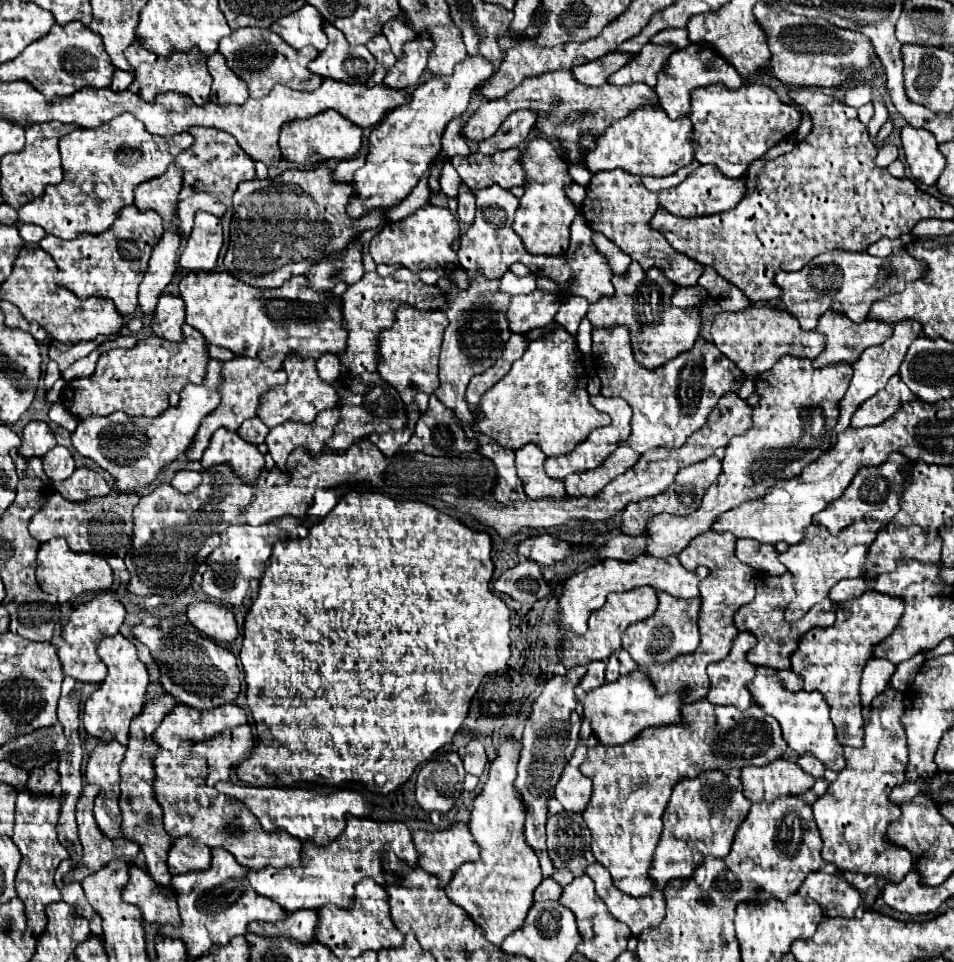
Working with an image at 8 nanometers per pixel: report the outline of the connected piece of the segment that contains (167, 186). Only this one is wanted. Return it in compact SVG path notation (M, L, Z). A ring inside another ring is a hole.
M172 163L164 175L154 177L146 183L140 183L134 191L134 205L140 211L156 211L166 223L174 219L178 195L182 189L182 169Z

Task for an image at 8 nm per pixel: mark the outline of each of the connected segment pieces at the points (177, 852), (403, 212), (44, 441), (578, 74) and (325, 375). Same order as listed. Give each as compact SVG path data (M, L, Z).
M188 837L174 839L172 849L168 853L168 867L172 875L182 875L190 871L206 871L210 863L212 863L210 847L204 847L204 843L196 843Z
M430 168L422 176L416 187L400 204L392 207L387 211L386 218L390 223L400 221L404 217L414 213L418 208L428 203L430 197L430 189L428 180L430 176Z
M30 421L24 427L24 435L22 435L22 447L18 449L20 455L24 457L32 457L32 455L46 455L54 445L56 439L48 427L48 423L44 421Z
M614 51L610 55L604 55L602 59L596 59L594 63L584 63L582 67L574 67L572 71L574 77L584 85L604 85L604 81L608 81L608 77L620 67L624 67L632 57L636 55L622 55L622 51Z
M332 353L322 355L316 361L316 369L318 369L318 375L322 377L322 381L326 381L326 383L334 383L340 377L340 361Z

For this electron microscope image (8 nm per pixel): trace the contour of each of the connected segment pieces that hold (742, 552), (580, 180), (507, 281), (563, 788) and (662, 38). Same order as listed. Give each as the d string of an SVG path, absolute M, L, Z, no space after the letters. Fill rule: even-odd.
M736 539L736 555L742 559L742 563L766 575L786 573L786 567L778 561L778 551L774 545L762 545L754 539Z
M568 165L568 169L570 169L570 175L572 175L572 179L578 183L578 185L582 185L582 187L586 187L588 183L590 183L590 171L586 171L586 167L584 165Z
M506 271L506 275L502 277L500 289L510 293L510 295L518 295L518 293L530 293L536 289L536 277L528 275L528 277L516 277L512 271Z
M568 765L554 789L554 797L566 811L582 813L590 805L592 781L580 773L580 769Z
M666 29L666 31L658 31L658 35L654 35L650 39L652 43L658 45L688 45L688 31L686 29Z

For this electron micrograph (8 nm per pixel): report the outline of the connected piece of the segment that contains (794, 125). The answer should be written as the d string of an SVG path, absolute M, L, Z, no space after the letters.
M746 83L736 91L724 85L710 85L692 93L690 121L694 125L692 137L700 145L696 159L702 165L716 165L726 177L742 177L754 159L760 159L770 147L798 129L802 113L796 109L796 103L782 103L766 85Z

